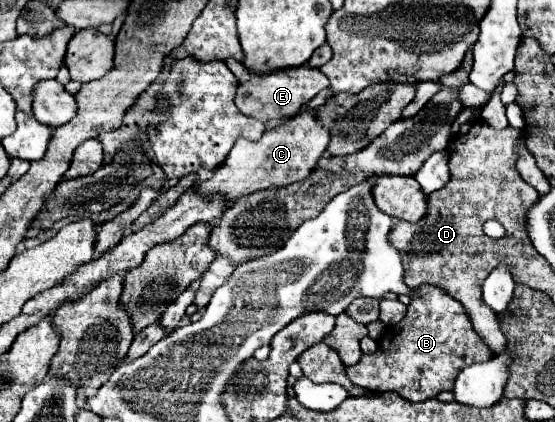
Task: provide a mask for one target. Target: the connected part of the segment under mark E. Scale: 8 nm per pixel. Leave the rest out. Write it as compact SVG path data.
M296 67L296 69L282 69L282 71L274 71L270 75L252 75L250 81L238 85L236 91L236 107L254 119L260 119L264 123L268 121L280 121L280 119L290 119L294 115L300 113L300 109L322 89L326 89L328 77L324 73L320 73L320 69L314 67Z

